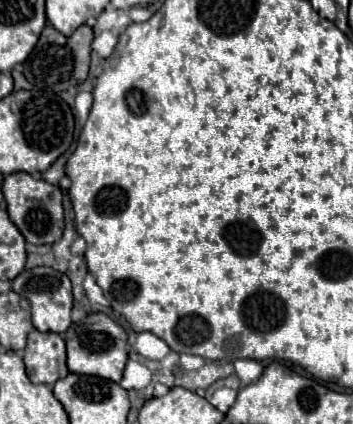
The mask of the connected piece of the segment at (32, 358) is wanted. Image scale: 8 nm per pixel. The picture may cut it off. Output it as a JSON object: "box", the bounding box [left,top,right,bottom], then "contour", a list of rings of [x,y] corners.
{"box":[25,329,69,387],"contour":[[[33,329],[29,333],[27,347],[25,347],[25,365],[29,371],[29,379],[33,383],[43,383],[43,385],[51,387],[57,379],[67,377],[69,371],[65,365],[65,341],[63,341],[63,337],[57,333],[39,333],[37,329]]]}

